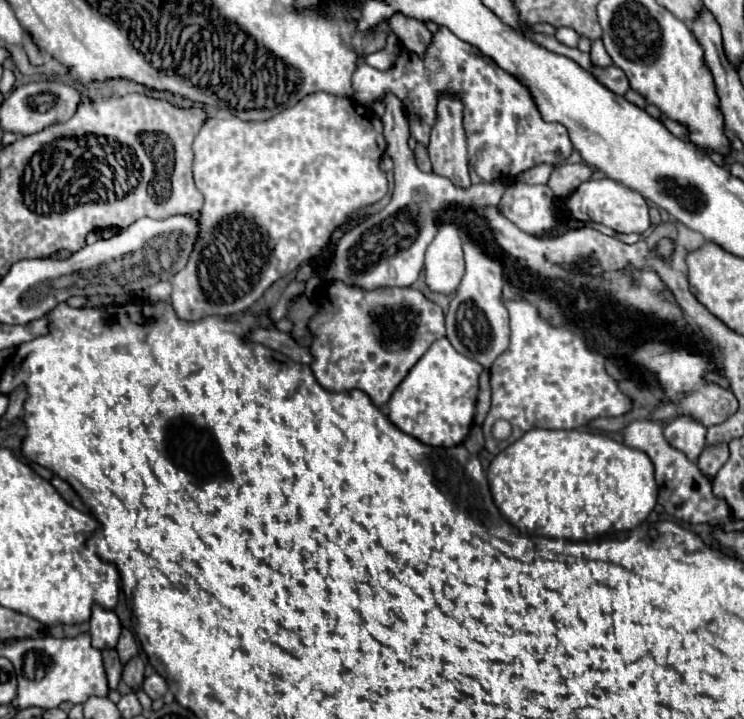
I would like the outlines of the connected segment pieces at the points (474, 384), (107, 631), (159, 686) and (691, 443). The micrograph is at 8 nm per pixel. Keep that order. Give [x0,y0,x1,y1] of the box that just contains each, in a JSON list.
[[387,338,481,446],[89,604,121,650],[143,674,167,700],[663,414,707,460]]

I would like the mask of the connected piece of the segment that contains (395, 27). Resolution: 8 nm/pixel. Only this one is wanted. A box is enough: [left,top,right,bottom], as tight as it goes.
[389,14,433,56]

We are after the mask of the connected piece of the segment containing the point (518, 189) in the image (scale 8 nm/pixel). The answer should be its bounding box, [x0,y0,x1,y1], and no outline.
[499,182,557,236]

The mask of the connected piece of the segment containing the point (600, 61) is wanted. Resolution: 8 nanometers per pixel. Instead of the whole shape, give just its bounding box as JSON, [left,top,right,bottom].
[591,40,613,68]

